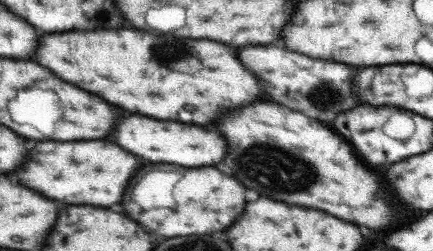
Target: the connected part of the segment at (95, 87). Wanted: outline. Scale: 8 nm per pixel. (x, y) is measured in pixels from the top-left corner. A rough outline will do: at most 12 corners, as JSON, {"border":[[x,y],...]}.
{"border":[[50,33],[36,63],[130,113],[204,125],[258,101],[214,41]]}

